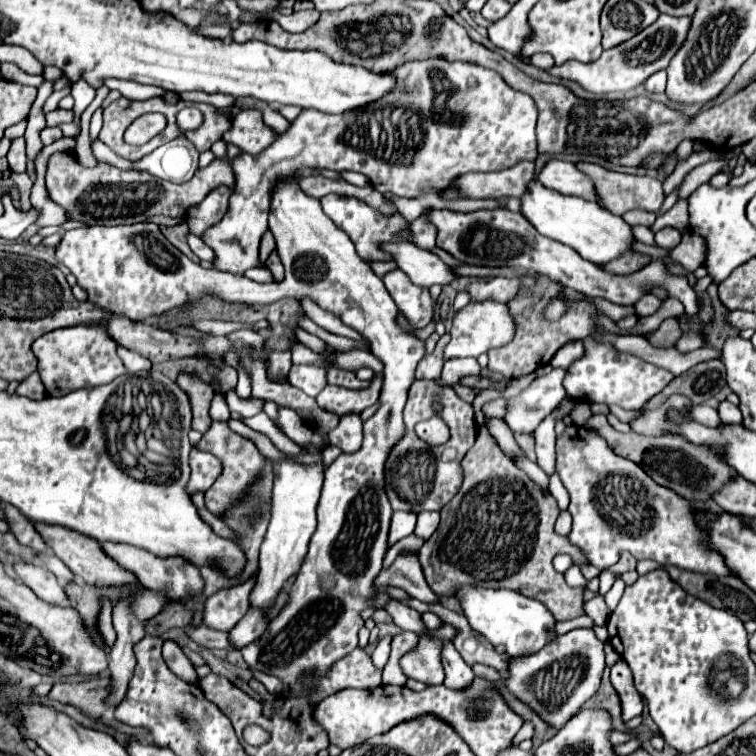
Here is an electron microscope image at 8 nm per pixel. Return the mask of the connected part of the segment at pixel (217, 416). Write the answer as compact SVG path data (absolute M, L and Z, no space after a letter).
M217 393L211 401L211 419L215 421L227 421L229 419L229 407L225 403L225 397L221 393Z

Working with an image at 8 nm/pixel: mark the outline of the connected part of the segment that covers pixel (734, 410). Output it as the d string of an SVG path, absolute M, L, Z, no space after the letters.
M721 401L719 407L717 407L717 413L719 413L719 417L725 423L741 423L741 411L739 411L739 407L735 407L729 401Z

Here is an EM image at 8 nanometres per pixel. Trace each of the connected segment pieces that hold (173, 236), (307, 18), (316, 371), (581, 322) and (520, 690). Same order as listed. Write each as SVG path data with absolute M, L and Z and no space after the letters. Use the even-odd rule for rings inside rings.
M184 221L181 225L175 225L175 227L161 227L161 231L163 231L163 235L179 249L179 251L183 251L187 257L191 257L193 261L197 261L197 257L193 255L193 251L189 249L189 245L187 245L187 241L185 241L185 233L189 231L187 229L187 222Z
M307 9L307 11L299 11L299 13L291 13L291 15L283 15L281 11L275 11L271 19L275 19L287 31L301 33L301 31L309 29L311 25L315 25L319 21L319 17L321 17L321 11Z
M293 365L287 381L299 387L309 397L317 397L319 391L325 387L325 369L309 367L309 365Z
M537 275L537 281L533 281L531 277L523 277L523 291L517 295L517 299L509 301L509 309L517 321L517 333L515 339L509 345L503 345L501 349L493 349L489 351L489 369L495 373L503 373L505 377L523 377L529 375L533 371L537 371L539 367L547 365L551 361L551 357L567 343L577 341L577 339L585 339L591 335L593 331L593 315L597 315L597 323L603 329L609 329L611 333L625 333L619 327L615 327L615 323L607 317L603 317L601 313L597 313L591 305L585 305L583 301L579 303L569 303L571 309L569 313L561 319L561 321L545 321L541 317L541 309L547 305L547 301L551 297L559 295L559 285L551 283L549 279ZM583 305L583 307L581 307Z
M573 629L561 635L557 645L549 645L549 649L541 649L541 653L515 657L507 665L509 677L503 677L495 667L475 663L475 675L485 681L505 683L507 689L523 701L529 709L533 709L547 725L559 731L579 709L581 705L595 695L601 683L601 675L605 669L605 653L603 641L597 639L593 629Z

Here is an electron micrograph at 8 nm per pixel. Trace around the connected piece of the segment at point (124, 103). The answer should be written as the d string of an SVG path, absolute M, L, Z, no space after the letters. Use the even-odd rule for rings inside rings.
M121 97L119 101L115 101L115 103L111 103L109 107L105 107L103 109L103 129L101 129L101 133L99 133L99 139L107 145L107 147L111 147L119 157L123 157L123 159L127 159L127 161L137 161L137 159L141 159L141 157L145 157L145 155L149 155L153 149L157 149L159 145L163 145L163 143L167 143L167 141L173 141L175 137L177 137L177 123L175 123L175 115L183 109L183 107L189 107L191 103L185 103L185 101L179 101L177 105L167 105L163 99L159 99L159 97L155 97L155 99L147 99L147 101L131 101L131 99L125 99L125 97ZM151 111L159 111L159 113L163 113L165 117L167 117L167 127L165 127L165 131L163 133L159 133L149 141L149 143L145 143L145 145L141 145L141 147L133 147L133 145L127 145L125 141L123 141L123 133L125 133L125 129L137 119L137 117L141 117L143 113L151 113Z

